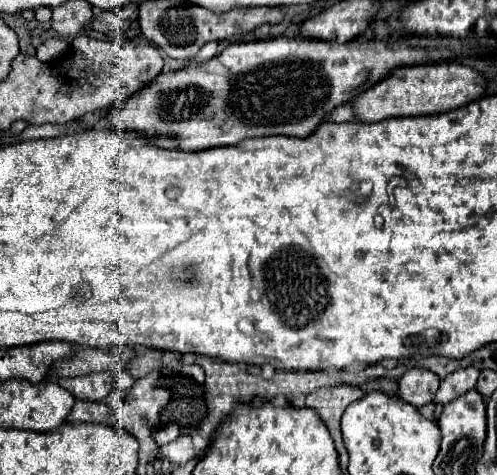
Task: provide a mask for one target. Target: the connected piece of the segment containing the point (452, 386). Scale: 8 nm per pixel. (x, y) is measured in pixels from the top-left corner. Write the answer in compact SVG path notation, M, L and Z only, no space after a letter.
M466 367L466 369L458 369L452 375L448 375L440 383L440 389L438 389L436 397L434 397L434 403L450 403L456 397L464 395L466 391L474 389L476 381L478 381L478 373L480 371L476 367Z

